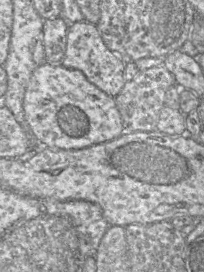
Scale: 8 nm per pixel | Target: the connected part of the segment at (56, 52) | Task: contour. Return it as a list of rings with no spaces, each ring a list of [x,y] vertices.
[[[62,17],[45,20],[42,31],[45,63],[61,64],[66,51],[69,25]]]

